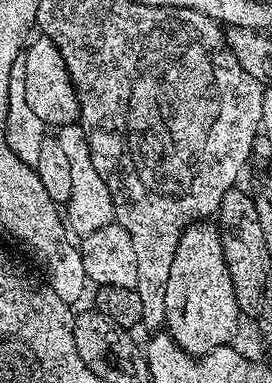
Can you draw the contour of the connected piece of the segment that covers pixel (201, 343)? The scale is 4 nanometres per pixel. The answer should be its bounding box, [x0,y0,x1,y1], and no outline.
[164,221,240,354]

